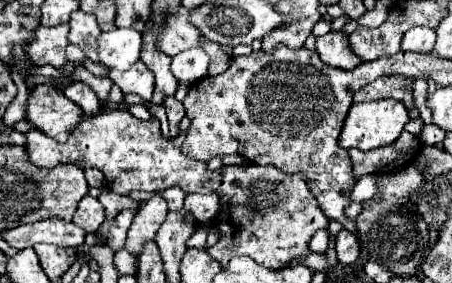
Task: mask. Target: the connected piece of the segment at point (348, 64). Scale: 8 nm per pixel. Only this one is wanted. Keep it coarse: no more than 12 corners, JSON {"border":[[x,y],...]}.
{"border":[[330,31],[316,37],[324,63],[354,69],[362,59],[352,51],[348,35]]}

